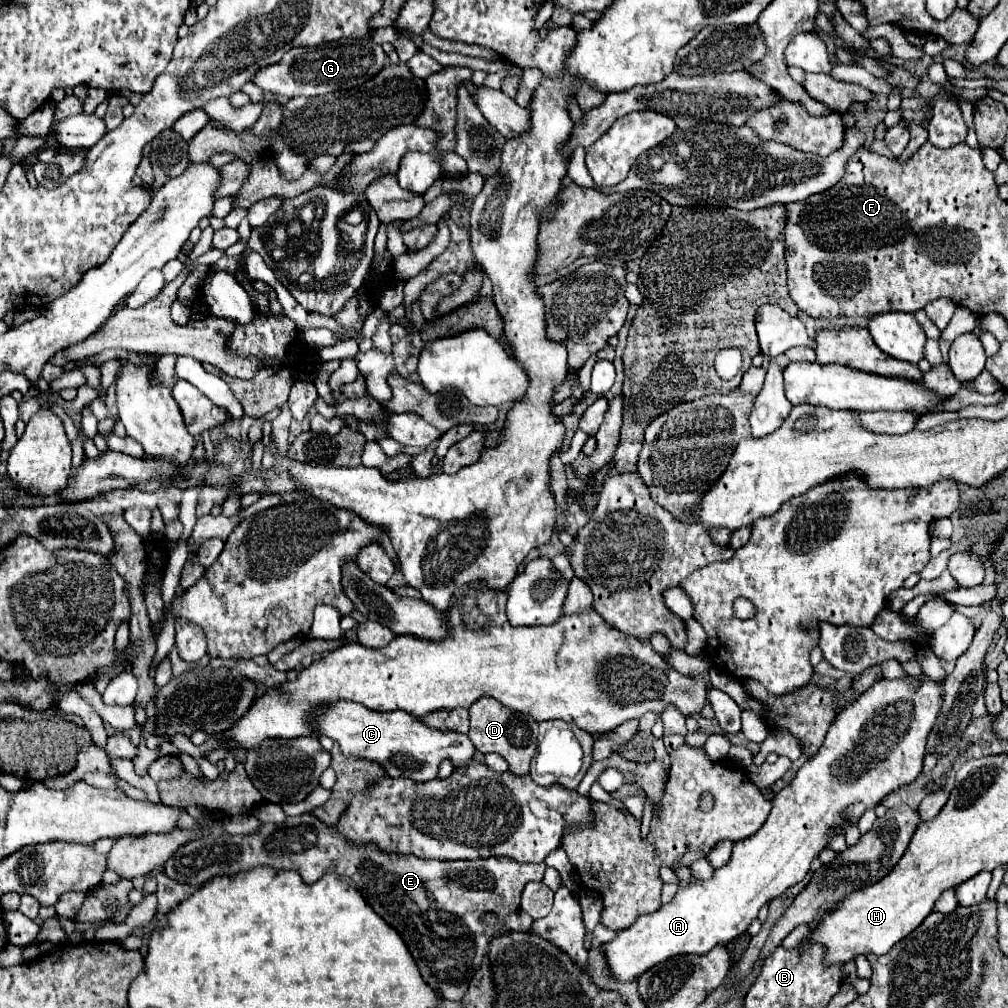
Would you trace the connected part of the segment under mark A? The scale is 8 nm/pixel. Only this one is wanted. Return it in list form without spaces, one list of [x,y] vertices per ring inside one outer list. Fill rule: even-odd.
[[[920,673],[916,677],[904,679],[882,679],[872,685],[864,695],[860,695],[854,703],[844,707],[844,711],[830,725],[826,739],[818,749],[818,755],[810,757],[808,763],[804,763],[796,773],[792,785],[776,795],[774,807],[760,831],[756,831],[748,839],[734,843],[730,863],[716,869],[710,879],[680,881],[678,893],[670,903],[662,905],[654,913],[640,915],[632,927],[620,931],[610,943],[604,945],[612,975],[618,981],[630,981],[674,955],[704,955],[714,945],[728,943],[744,933],[762,905],[782,895],[790,885],[804,879],[812,859],[826,847],[830,839],[830,829],[834,825],[842,827],[842,819],[846,815],[852,817],[852,821],[858,821],[866,809],[874,809],[882,797],[902,785],[912,783],[922,773],[922,763],[926,755],[924,747],[940,715],[942,695],[944,683],[934,681],[926,673]]]

